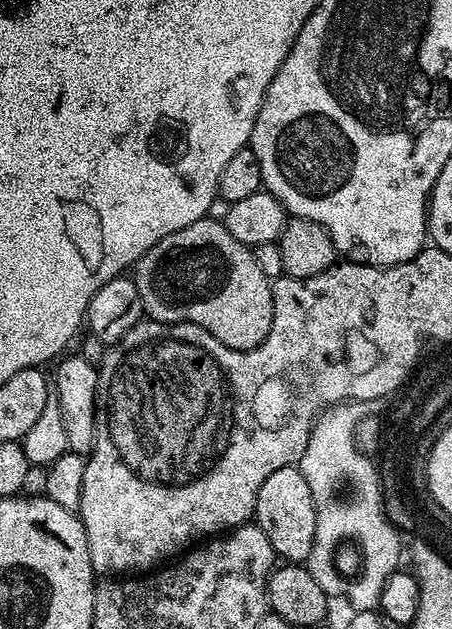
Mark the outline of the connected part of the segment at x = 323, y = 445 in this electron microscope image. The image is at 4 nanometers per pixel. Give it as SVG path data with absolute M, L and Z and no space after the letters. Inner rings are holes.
M343 403L333 406L329 411L322 414L314 423L314 429L310 432L308 447L304 451L300 462L300 468L304 479L308 479L308 488L312 490L312 499L318 514L316 515L316 539L312 543L312 551L308 559L304 562L306 570L324 587L327 598L334 599L342 593L342 573L334 566L334 556L338 553L338 548L345 541L355 541L358 544L358 553L362 556L362 566L358 569L358 574L346 585L346 597L350 600L350 609L357 610L377 610L381 599L382 588L395 570L399 568L398 556L403 556L404 541L399 530L386 518L384 507L382 506L382 487L379 484L379 470L370 461L371 458L359 452L355 444L354 430L358 421L367 416L368 409L362 403ZM341 485L347 485L354 492L354 497L334 497L338 493Z

